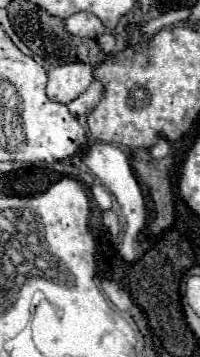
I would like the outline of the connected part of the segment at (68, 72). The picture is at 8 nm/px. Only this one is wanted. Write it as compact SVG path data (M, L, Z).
M66 63L48 73L48 97L58 103L70 103L80 97L94 79L92 65Z

